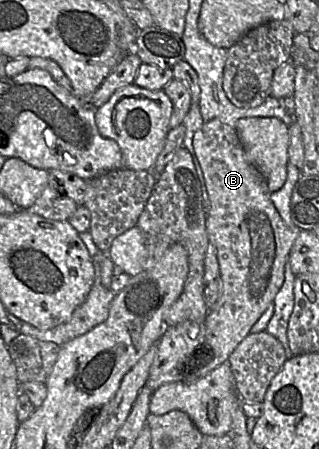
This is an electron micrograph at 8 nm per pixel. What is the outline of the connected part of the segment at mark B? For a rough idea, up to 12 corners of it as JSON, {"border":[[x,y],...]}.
{"border":[[235,128],[194,134],[222,293],[193,383],[226,362],[284,282],[287,226]]}

